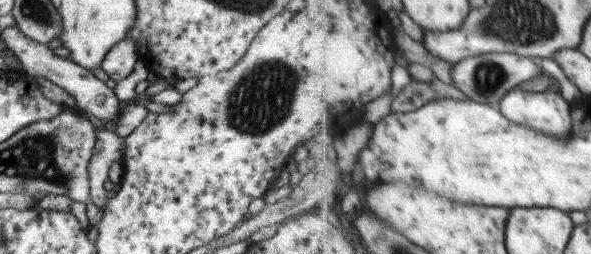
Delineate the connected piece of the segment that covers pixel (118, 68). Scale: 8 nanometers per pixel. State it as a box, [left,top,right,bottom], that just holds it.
[100,38,136,82]

